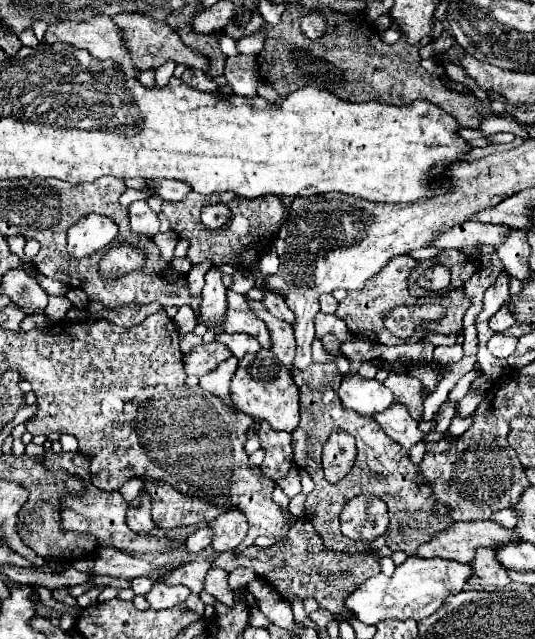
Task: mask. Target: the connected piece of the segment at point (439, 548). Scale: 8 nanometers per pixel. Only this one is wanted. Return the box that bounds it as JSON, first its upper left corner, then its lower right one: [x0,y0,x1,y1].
[416,520,518,564]

